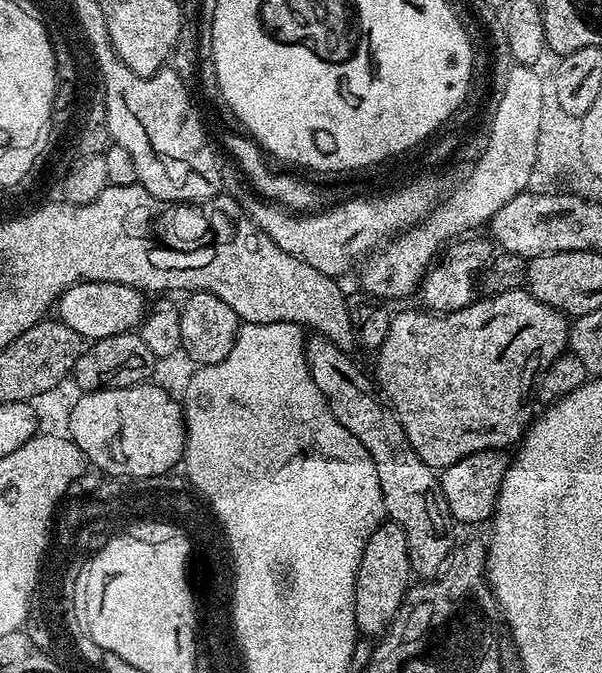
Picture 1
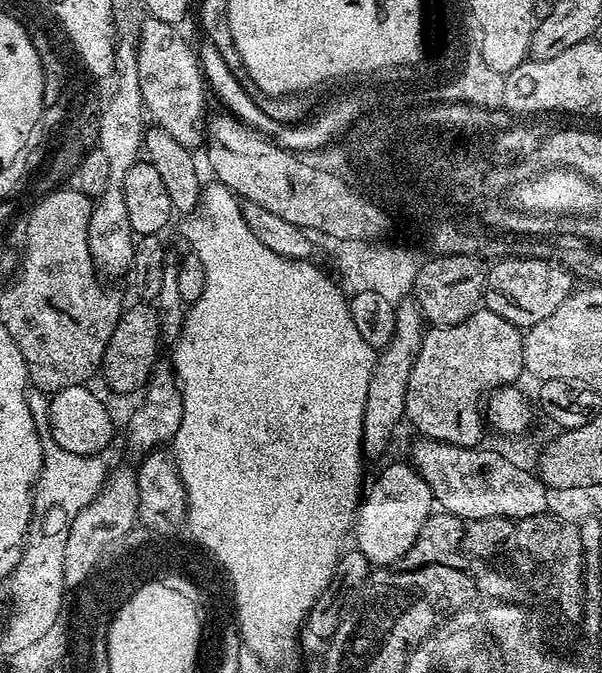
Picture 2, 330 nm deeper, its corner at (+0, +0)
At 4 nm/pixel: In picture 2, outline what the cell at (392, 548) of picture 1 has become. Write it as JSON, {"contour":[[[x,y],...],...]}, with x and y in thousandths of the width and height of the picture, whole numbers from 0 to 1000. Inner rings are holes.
{"contour":[[[640,688],[625,715],[610,727],[608,736],[598,744],[598,755],[591,759],[588,780],[590,813],[611,831],[613,840],[643,841],[658,838],[681,811],[688,811],[688,799],[694,799],[694,788],[721,759],[721,744],[714,722],[694,704],[683,688]]]}

